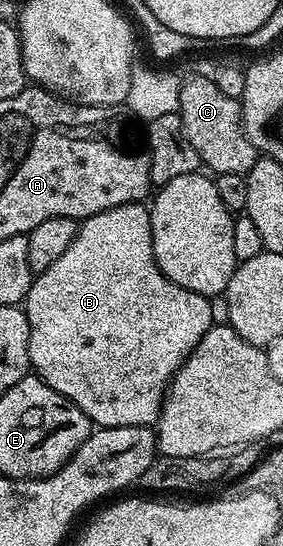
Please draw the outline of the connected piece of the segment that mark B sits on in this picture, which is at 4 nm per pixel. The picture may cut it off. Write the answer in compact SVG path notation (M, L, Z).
M146 204L118 205L112 209L101 211L97 215L86 218L80 224L77 235L69 247L65 247L65 255L57 259L57 263L49 266L44 273L38 274L31 282L31 290L25 302L25 312L29 323L29 359L34 376L40 377L53 391L65 395L96 426L104 429L113 427L129 427L130 425L154 426L159 420L159 412L163 410L163 398L167 395L167 386L175 378L175 373L187 362L187 356L194 351L197 343L211 329L212 302L200 293L189 291L177 283L173 283L163 274L153 251L153 235L151 234L151 211Z

